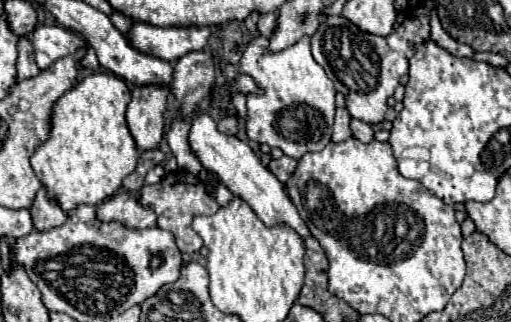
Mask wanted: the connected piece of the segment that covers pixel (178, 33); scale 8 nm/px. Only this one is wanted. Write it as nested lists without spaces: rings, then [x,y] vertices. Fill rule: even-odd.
[[[136,21],[124,37],[140,53],[176,61],[190,51],[204,49],[210,37],[210,27],[154,27]]]

